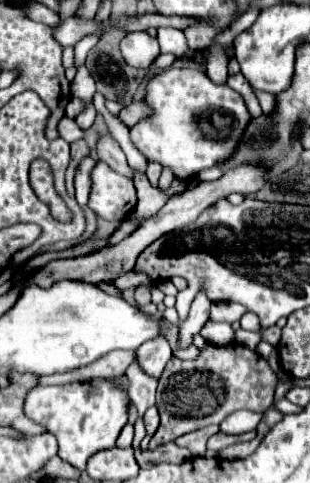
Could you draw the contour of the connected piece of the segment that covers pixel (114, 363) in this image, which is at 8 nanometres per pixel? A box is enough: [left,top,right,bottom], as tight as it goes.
[40,351,134,383]

